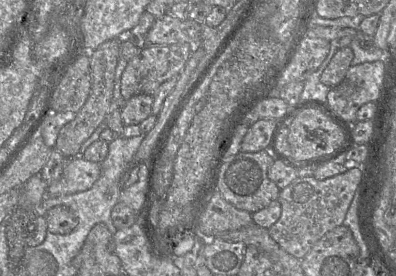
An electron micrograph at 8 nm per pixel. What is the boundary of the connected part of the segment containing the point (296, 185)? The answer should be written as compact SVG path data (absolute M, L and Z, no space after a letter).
M349 165L346 172L324 180L313 176L297 177L279 191L281 216L268 229L270 236L283 250L301 260L327 232L343 224L353 197L362 184L363 170L360 165Z

